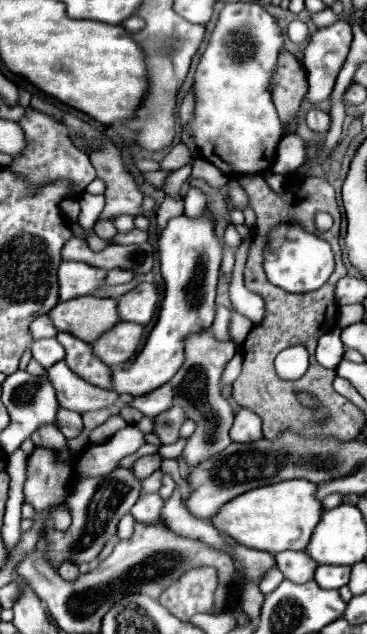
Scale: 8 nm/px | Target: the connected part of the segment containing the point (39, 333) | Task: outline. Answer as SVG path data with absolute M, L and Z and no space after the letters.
M40 316L36 318L32 324L30 324L30 334L32 334L32 340L40 340L40 338L52 338L56 336L56 328L50 324L48 316Z

